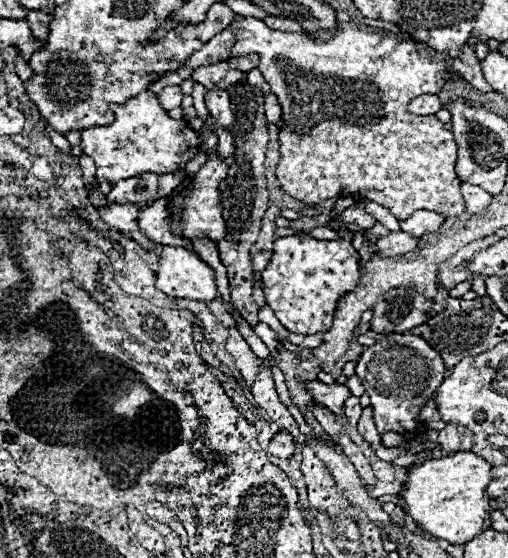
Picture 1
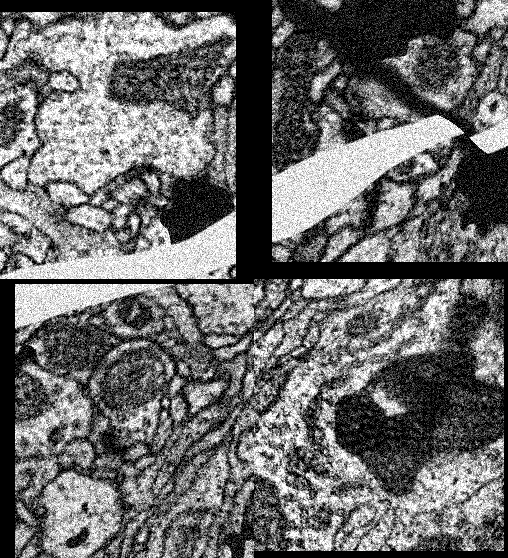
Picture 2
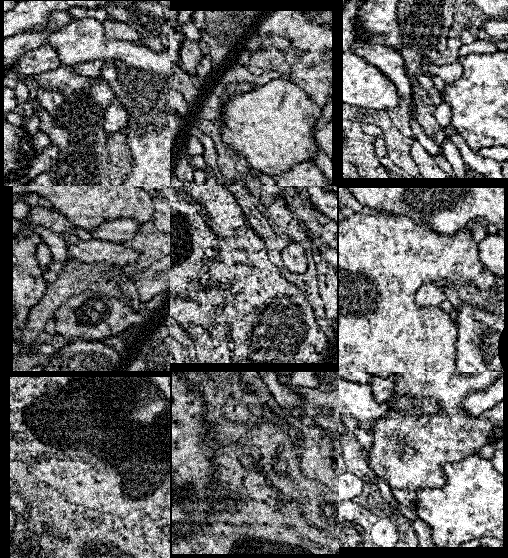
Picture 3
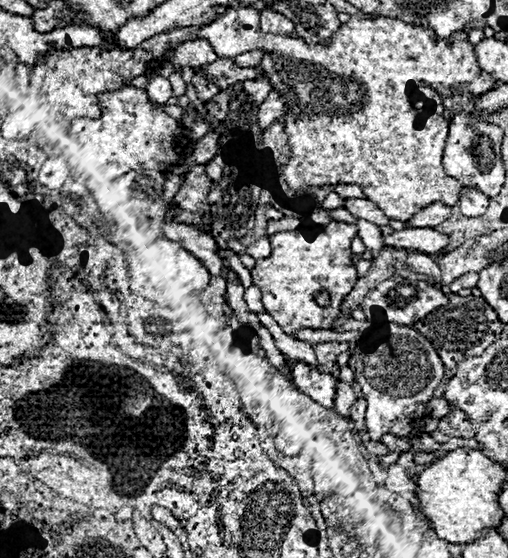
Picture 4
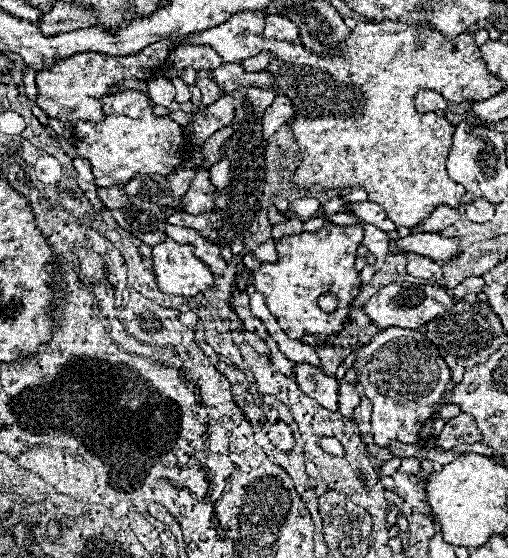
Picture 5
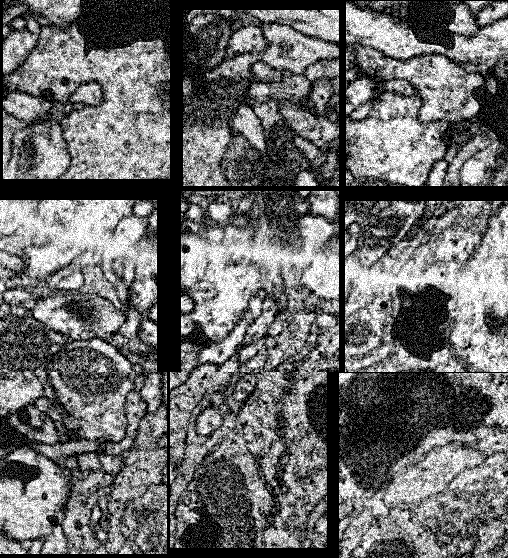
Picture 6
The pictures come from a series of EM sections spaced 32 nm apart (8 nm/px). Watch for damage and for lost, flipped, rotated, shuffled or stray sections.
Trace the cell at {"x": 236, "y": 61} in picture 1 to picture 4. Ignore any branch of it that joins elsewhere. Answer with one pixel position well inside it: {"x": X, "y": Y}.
{"x": 250, "y": 59}

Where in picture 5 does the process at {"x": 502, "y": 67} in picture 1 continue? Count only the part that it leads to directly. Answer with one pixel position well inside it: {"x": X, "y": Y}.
{"x": 500, "y": 58}

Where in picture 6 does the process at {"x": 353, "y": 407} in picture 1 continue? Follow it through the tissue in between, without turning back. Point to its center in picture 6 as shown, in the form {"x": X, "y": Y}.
{"x": 151, "y": 392}

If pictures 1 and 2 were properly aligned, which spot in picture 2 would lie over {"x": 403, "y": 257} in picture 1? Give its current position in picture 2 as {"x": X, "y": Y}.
{"x": 89, "y": 231}

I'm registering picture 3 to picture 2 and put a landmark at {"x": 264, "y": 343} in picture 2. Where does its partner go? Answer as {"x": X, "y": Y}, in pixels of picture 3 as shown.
{"x": 427, "y": 164}

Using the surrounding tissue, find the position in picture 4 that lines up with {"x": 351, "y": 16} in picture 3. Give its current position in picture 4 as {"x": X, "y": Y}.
{"x": 166, "y": 201}

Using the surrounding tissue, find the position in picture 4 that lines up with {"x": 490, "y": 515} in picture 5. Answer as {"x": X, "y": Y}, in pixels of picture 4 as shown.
{"x": 485, "y": 510}

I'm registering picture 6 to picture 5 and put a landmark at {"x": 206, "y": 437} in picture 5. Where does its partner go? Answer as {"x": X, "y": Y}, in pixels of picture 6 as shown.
{"x": 282, "y": 425}

